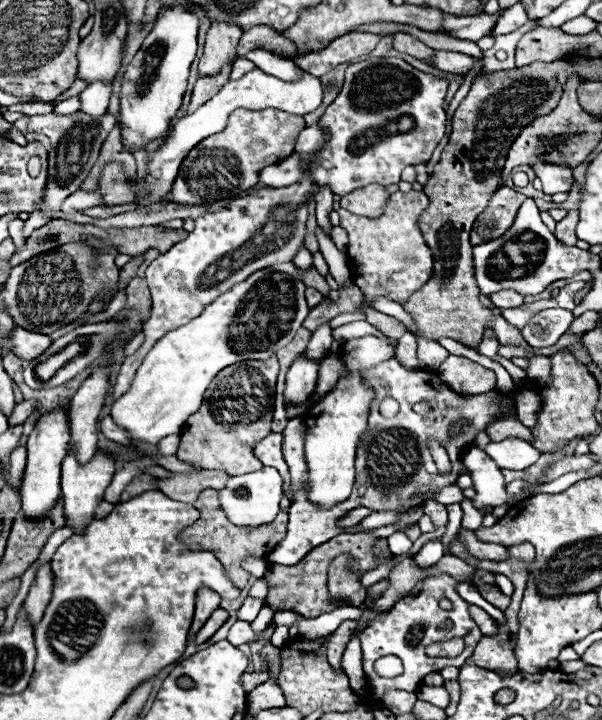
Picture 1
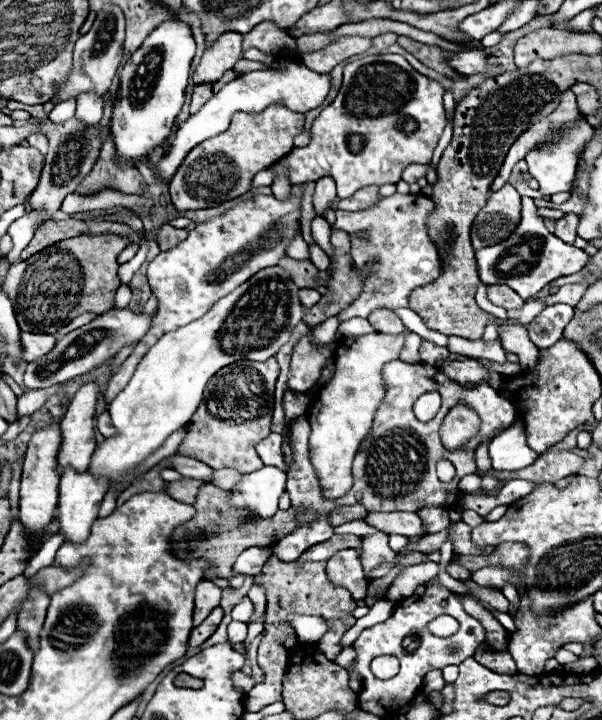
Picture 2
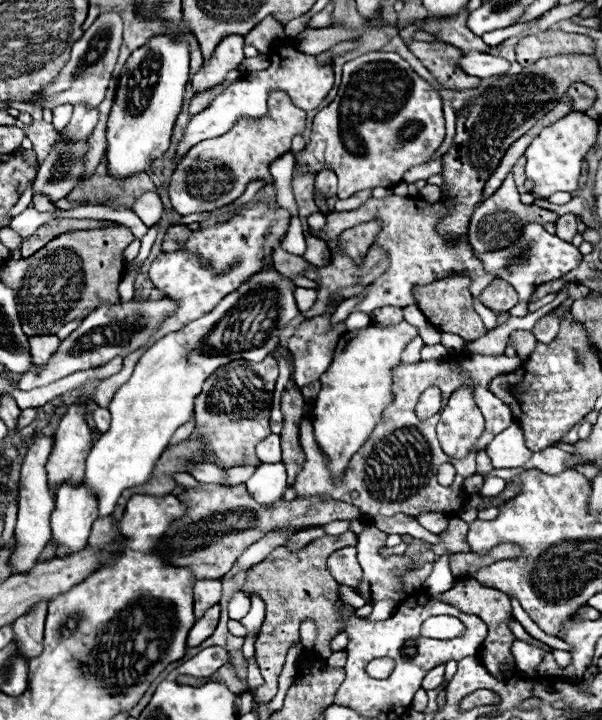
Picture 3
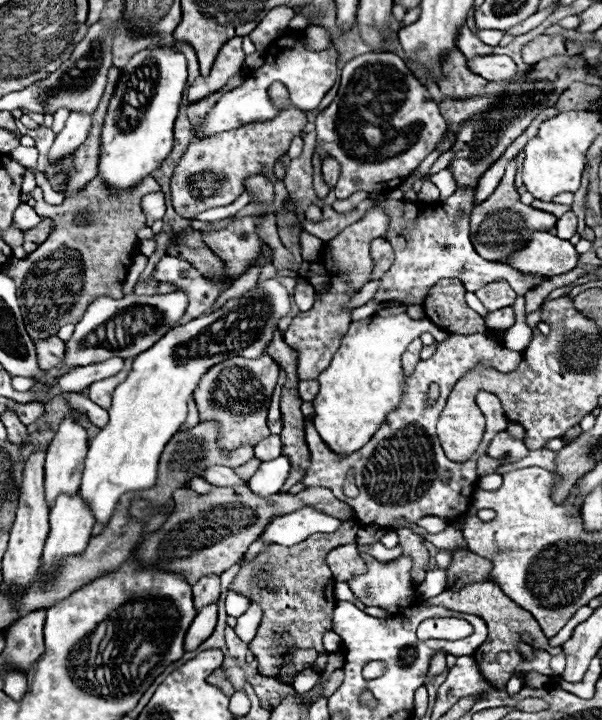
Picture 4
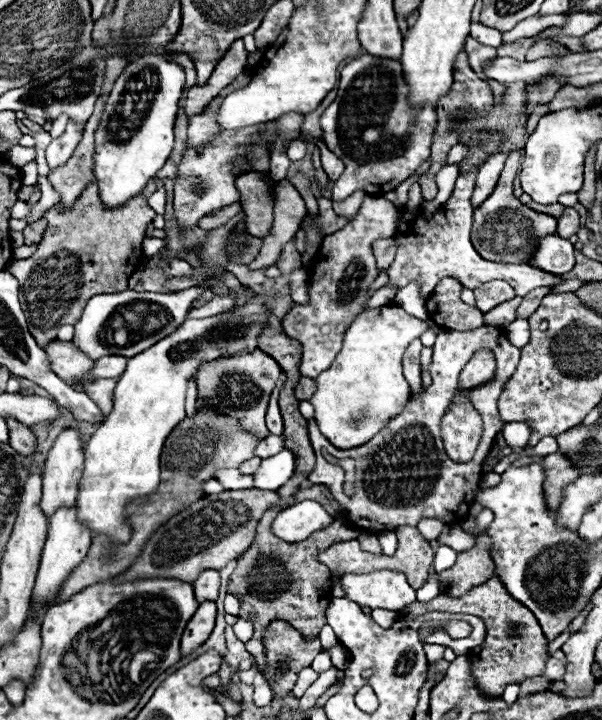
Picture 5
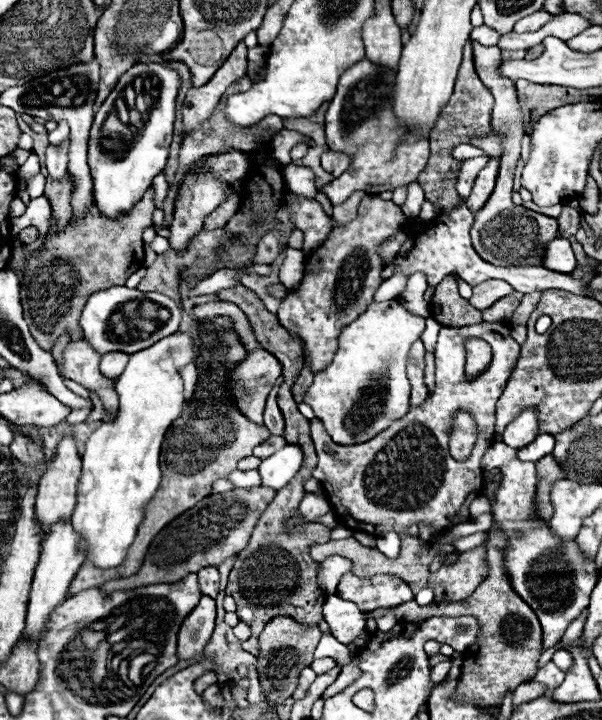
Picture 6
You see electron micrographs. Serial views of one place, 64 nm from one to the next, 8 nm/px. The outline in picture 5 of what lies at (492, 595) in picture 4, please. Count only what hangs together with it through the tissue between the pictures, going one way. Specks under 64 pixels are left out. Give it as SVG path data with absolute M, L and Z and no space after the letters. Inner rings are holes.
M492 576L488 582L472 588L464 596L452 598L446 594L438 594L430 602L414 602L410 604L404 614L424 614L424 612L454 612L454 614L474 614L480 616L486 624L486 638L484 642L474 650L472 656L472 676L476 680L476 686L482 692L488 692L490 696L502 696L504 688L512 682L522 682L530 676L540 676L548 662L548 640L542 634L542 628L538 620L518 604L500 582L498 576Z

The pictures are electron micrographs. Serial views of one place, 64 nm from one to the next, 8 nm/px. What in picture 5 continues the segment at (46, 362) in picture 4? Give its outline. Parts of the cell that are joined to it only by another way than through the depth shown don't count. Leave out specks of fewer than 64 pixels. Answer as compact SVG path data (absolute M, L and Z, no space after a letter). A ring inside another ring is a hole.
M52 340L52 344L48 344L48 348L44 346L44 352L48 356L50 370L56 372L62 380L84 378L84 376L88 376L90 368L94 366L94 360L88 360L84 354L76 352L76 346L72 342Z

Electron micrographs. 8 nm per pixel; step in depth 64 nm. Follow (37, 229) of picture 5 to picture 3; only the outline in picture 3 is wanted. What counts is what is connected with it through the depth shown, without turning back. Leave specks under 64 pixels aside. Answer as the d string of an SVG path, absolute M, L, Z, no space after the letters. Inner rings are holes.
M52 220L44 226L40 226L36 230L36 234L32 238L28 238L22 244L22 258L32 256L34 252L38 252L40 248L44 248L50 240L54 240L60 234L68 234L68 232L76 232L76 230L96 230L96 228L104 228L106 220Z

